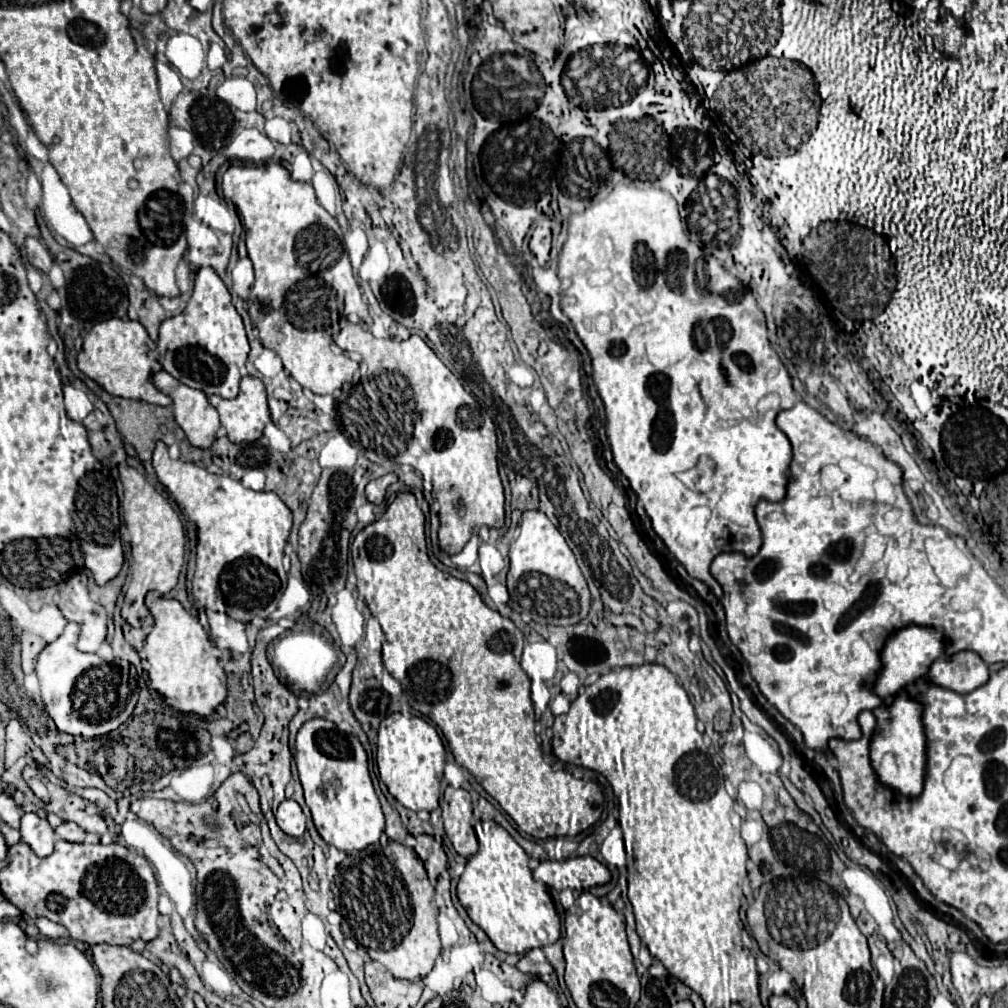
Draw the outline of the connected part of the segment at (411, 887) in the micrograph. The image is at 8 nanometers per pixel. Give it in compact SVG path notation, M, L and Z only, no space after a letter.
M389 842L387 846L373 844L361 852L349 852L339 864L337 888L333 888L333 892L337 906L335 910L343 916L343 936L353 938L359 946L363 946L371 960L379 960L395 978L403 980L425 978L431 972L441 952L437 934L437 904L433 898L435 888L429 884L423 862L417 858L413 848L407 848L401 842Z

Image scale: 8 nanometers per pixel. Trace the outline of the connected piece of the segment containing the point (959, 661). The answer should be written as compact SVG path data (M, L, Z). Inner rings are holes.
M959 652L951 658L941 656L935 660L927 676L943 688L967 694L989 680L989 668L975 652Z

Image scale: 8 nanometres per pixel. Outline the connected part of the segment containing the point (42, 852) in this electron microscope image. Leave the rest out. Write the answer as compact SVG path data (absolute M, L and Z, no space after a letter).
M33 812L23 814L19 832L21 832L21 842L29 844L37 856L45 858L53 852L53 844L57 840L57 836L55 836L53 828L49 826L49 822L39 818L37 814L33 814Z

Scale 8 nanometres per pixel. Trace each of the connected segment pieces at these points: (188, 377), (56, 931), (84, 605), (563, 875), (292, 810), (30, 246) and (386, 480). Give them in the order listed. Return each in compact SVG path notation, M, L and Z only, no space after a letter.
M201 268L197 272L195 290L193 290L193 296L187 302L185 310L179 316L163 320L161 330L159 330L157 352L159 352L157 360L163 366L163 370L169 372L179 382L183 382L191 388L203 390L207 396L211 396L211 394L217 394L221 398L235 398L237 396L239 382L241 382L241 368L243 368L247 354L249 354L249 342L245 336L243 320L231 302L231 294L213 268Z
M23 916L23 920L27 924L35 924L39 928L39 932L47 938L67 938L67 930L61 924L55 924L47 918L39 918L39 920L27 920L27 916Z
M83 572L59 584L59 610L69 622L81 626L77 648L81 652L97 652L107 636L105 608L89 598L87 576Z
M577 856L577 858L567 858L563 862L555 860L541 862L533 870L533 878L545 882L555 890L571 888L587 892L593 886L607 884L611 880L611 872L607 870L605 864L601 864L591 856Z
M283 800L277 808L277 824L289 836L301 836L305 832L305 814L295 800Z
M25 238L25 250L27 250L27 258L29 258L29 262L35 266L35 268L39 268L39 270L43 270L43 272L49 272L49 268L51 268L51 264L53 264L53 258L51 258L51 254L47 252L47 248L37 240L37 238Z
M385 474L385 476L379 476L375 480L371 480L365 488L365 494L367 494L367 500L373 502L373 504L381 504L383 498L385 498L385 490L389 484L397 482L397 474Z

